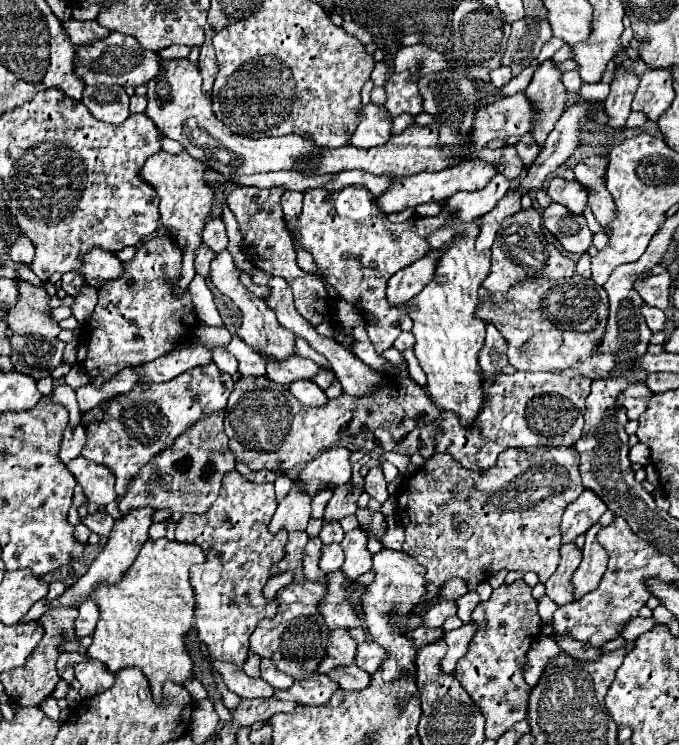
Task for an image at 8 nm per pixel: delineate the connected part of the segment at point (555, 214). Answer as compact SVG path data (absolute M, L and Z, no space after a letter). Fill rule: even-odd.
M552 203L544 209L544 227L560 241L566 253L582 251L582 247L592 245L592 231L586 225L584 215L570 213L564 205Z

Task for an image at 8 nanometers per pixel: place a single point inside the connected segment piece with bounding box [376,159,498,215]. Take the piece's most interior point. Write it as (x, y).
(404, 192)

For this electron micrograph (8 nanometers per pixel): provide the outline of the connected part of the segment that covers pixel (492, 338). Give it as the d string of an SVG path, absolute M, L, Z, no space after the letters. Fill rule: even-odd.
M488 325L486 341L478 355L478 365L484 369L486 377L492 377L496 375L496 371L502 371L504 367L508 367L508 359L504 357L504 337L496 333L494 325Z

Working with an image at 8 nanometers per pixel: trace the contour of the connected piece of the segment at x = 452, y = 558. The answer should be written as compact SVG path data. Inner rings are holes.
M548 447L548 449L506 449L494 467L486 469L486 471L470 471L470 469L464 469L458 461L452 461L452 457L448 455L432 455L414 475L408 475L404 477L404 481L400 483L398 487L398 517L400 517L400 523L404 527L404 543L402 543L402 551L408 553L410 557L414 557L422 567L426 567L426 601L424 605L434 605L436 601L440 601L440 589L444 583L448 583L450 579L454 577L460 577L466 581L468 585L468 591L474 591L478 583L486 581L492 573L500 571L500 569L506 569L506 571L532 571L538 575L540 583L546 583L548 577L556 571L558 567L558 561L560 561L560 517L564 513L564 509L576 501L576 497L584 491L582 487L582 481L580 481L580 473L578 473L578 457L576 457L576 449L574 447ZM460 515L460 521L466 523L466 529L458 531L458 527L454 527L454 517Z

